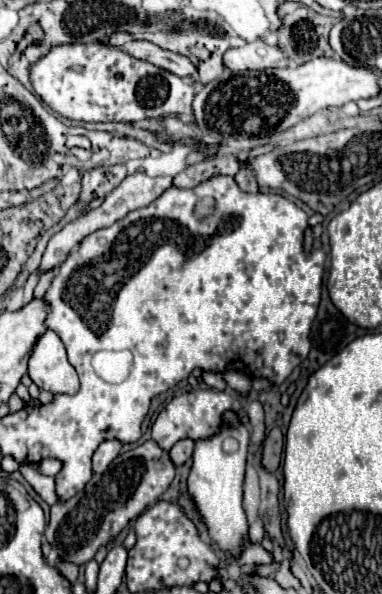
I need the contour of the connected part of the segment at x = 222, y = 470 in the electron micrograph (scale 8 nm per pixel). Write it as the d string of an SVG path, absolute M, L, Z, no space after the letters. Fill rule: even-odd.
M232 412L226 414L226 426L222 432L208 440L198 440L194 448L194 464L188 476L188 492L194 498L202 520L208 526L210 538L226 552L238 554L246 536L248 536L248 522L242 508L242 484L244 484L244 470L246 470L246 454L250 432L242 426Z

